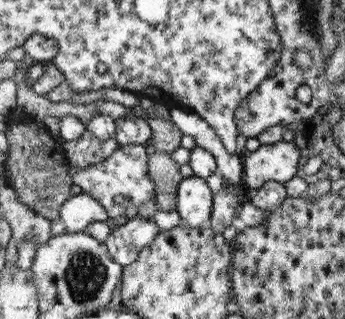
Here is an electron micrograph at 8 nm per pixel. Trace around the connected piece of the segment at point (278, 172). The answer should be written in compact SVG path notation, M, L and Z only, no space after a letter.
M284 140L261 145L256 151L242 157L243 187L251 192L269 181L285 184L296 177L300 163L300 149Z

